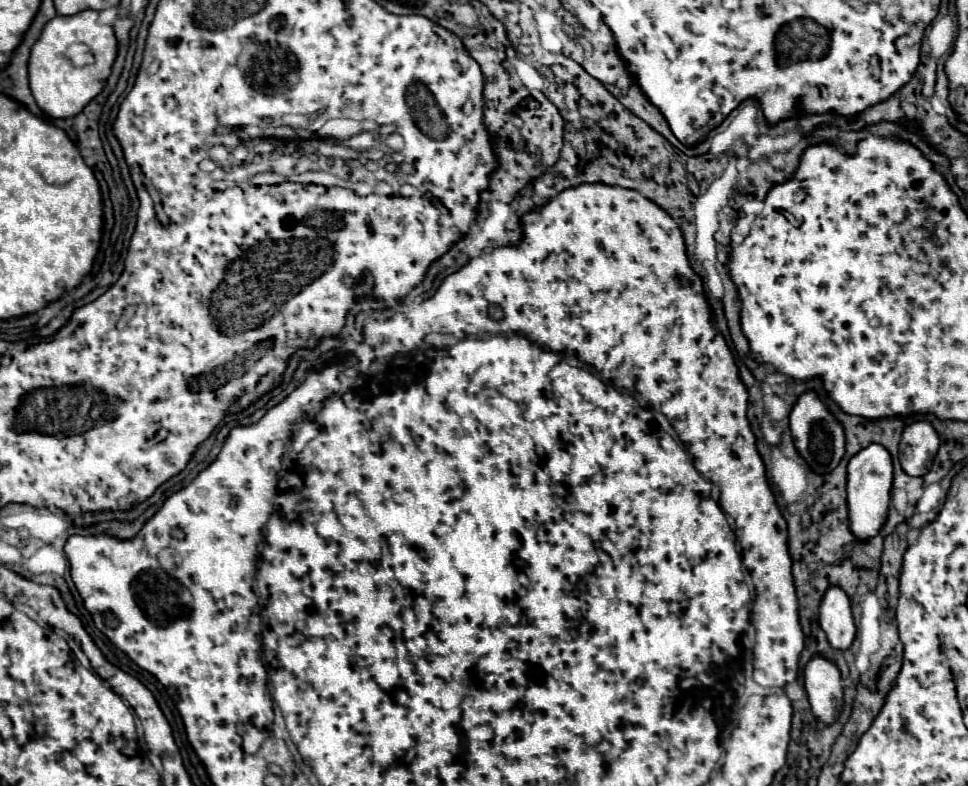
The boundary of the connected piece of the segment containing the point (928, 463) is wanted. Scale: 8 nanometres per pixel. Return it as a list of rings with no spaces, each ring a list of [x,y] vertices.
[[[916,421],[908,425],[900,441],[900,465],[904,473],[922,477],[930,471],[936,457],[940,439],[928,421]]]

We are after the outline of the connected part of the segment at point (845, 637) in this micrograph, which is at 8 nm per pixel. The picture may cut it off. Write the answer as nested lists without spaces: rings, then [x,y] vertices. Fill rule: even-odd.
[[[830,587],[820,605],[820,627],[824,629],[832,649],[846,651],[856,635],[850,599],[840,587]]]

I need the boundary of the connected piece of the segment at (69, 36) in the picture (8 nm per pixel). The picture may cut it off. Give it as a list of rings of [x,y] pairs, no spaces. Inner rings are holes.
[[[82,11],[70,17],[56,15],[52,21],[46,23],[40,39],[32,47],[32,55],[28,61],[30,89],[38,107],[54,119],[76,117],[104,89],[116,55],[118,41],[114,37],[114,29],[110,25],[102,25],[96,11]],[[72,39],[84,39],[84,43],[92,43],[92,51],[96,51],[96,63],[92,63],[92,67],[80,67],[80,71],[76,71],[74,65],[68,67],[68,63],[64,63],[64,47],[68,47]]]

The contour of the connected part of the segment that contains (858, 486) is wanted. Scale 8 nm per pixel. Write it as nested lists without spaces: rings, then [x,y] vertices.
[[[876,443],[856,453],[848,463],[848,517],[850,529],[858,541],[876,537],[886,523],[892,487],[892,459],[888,451]]]

